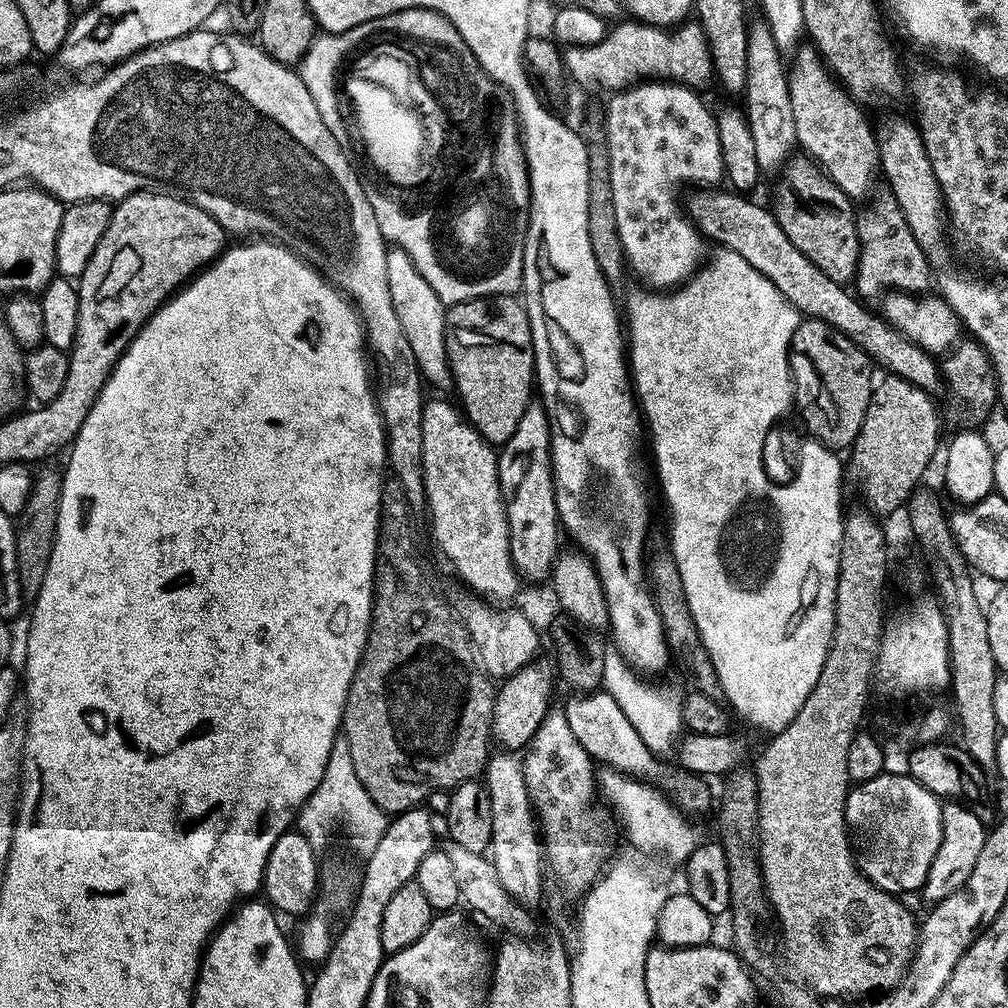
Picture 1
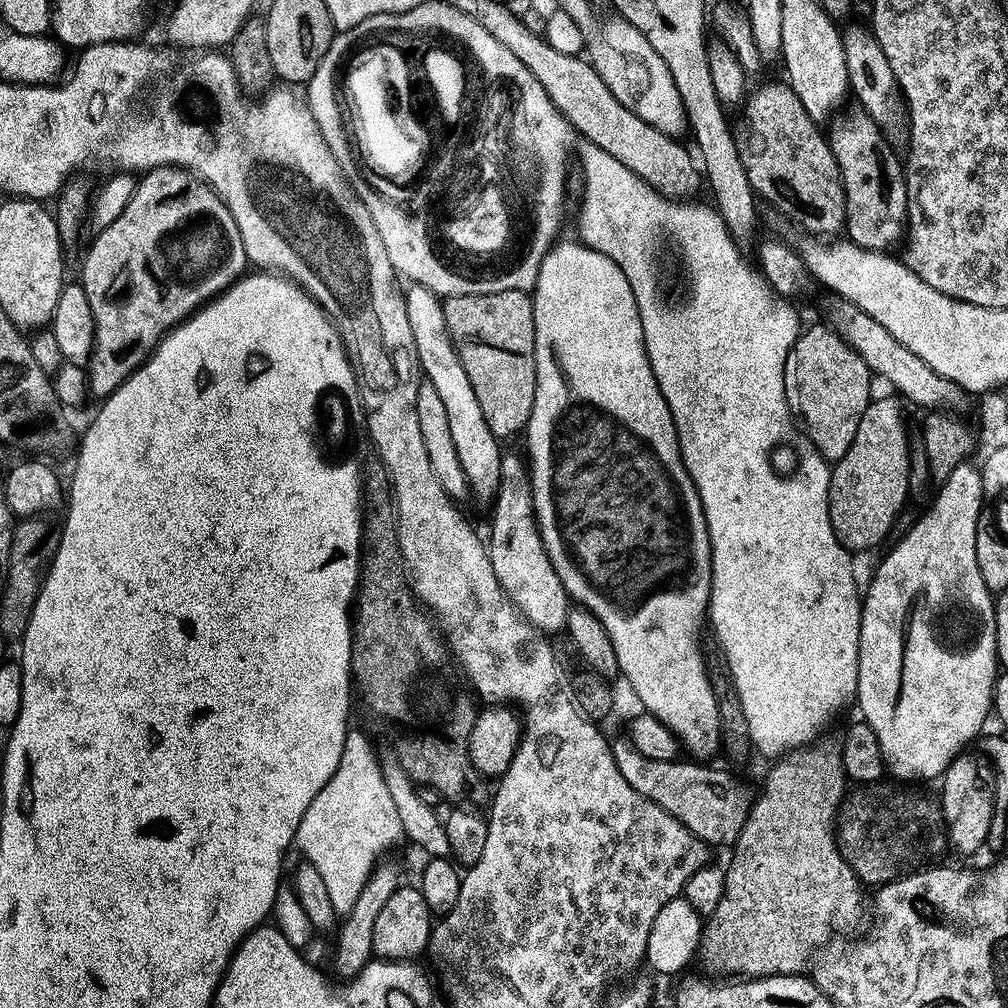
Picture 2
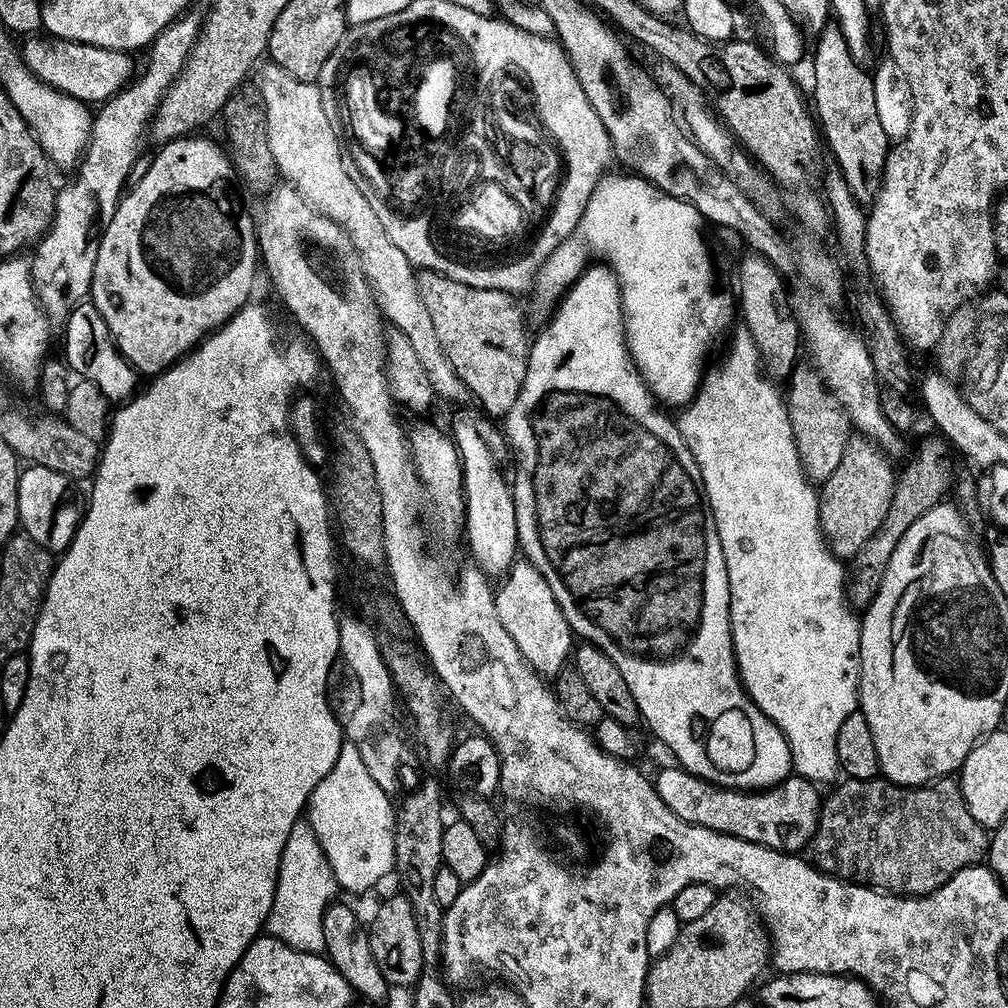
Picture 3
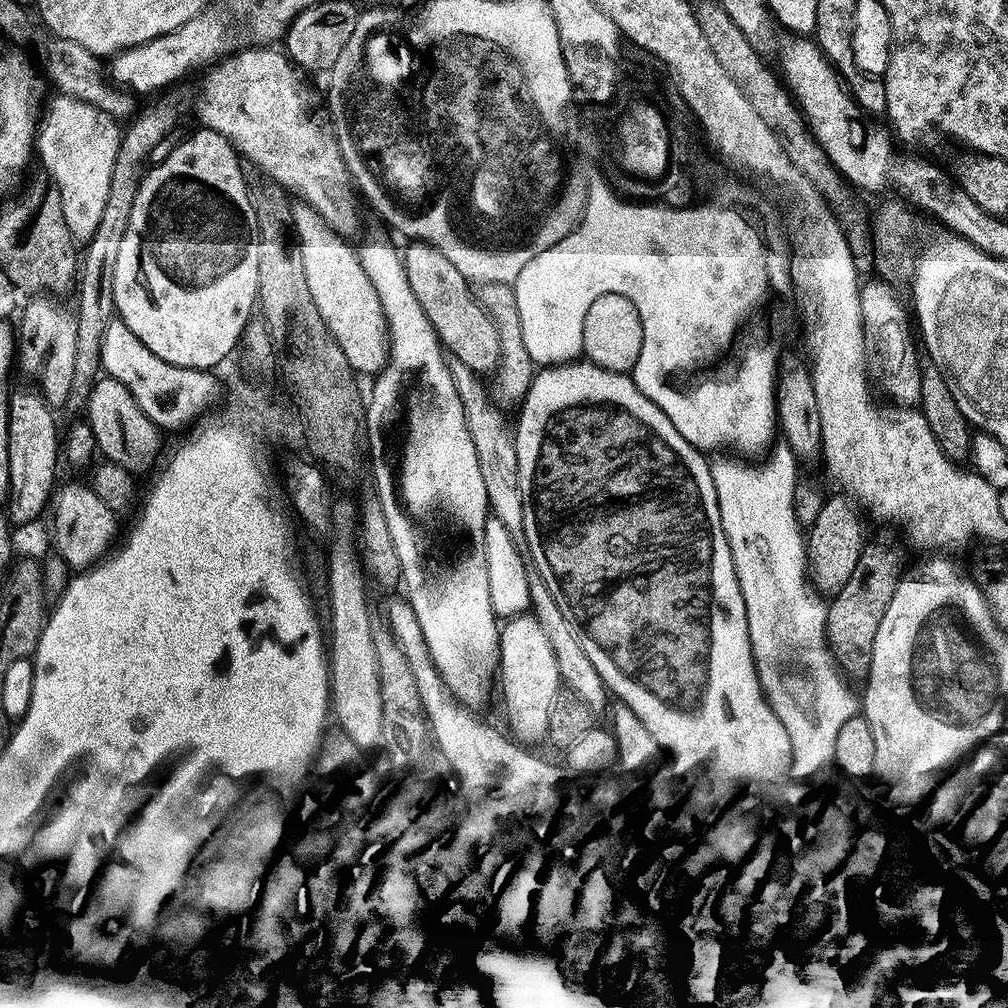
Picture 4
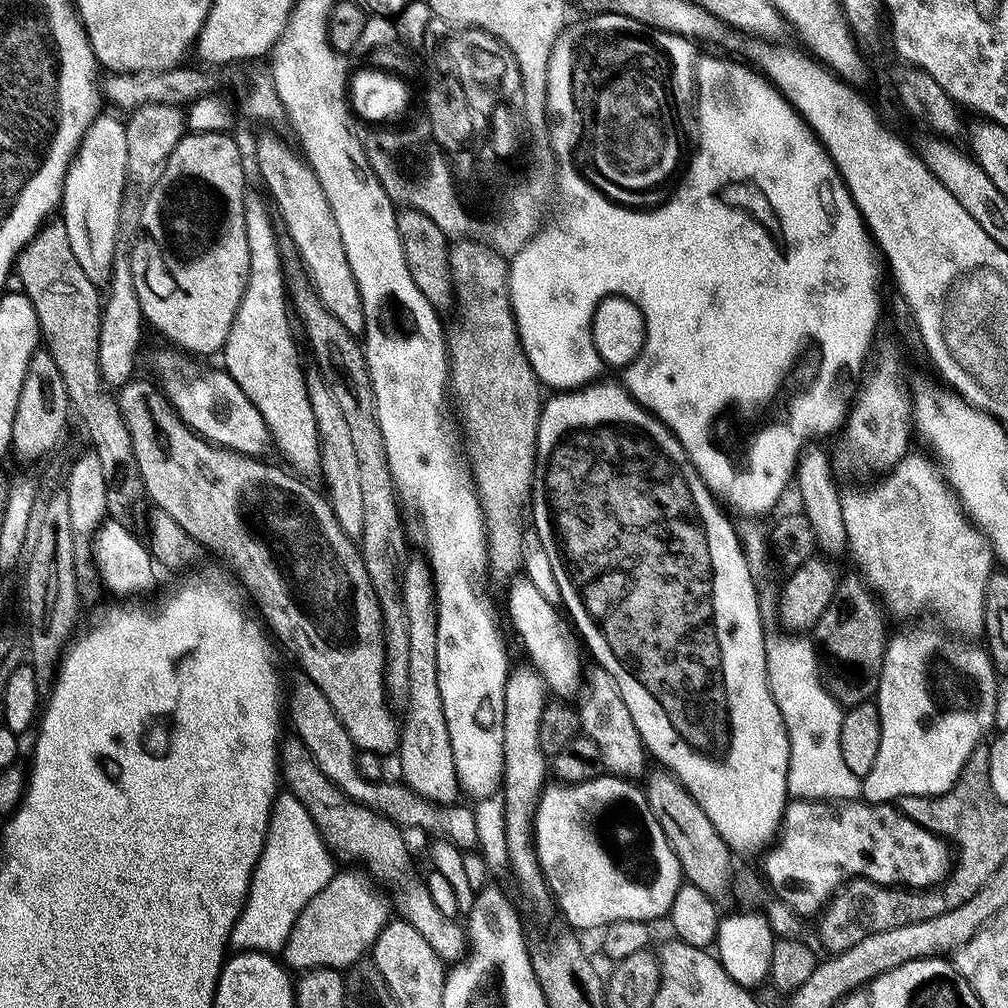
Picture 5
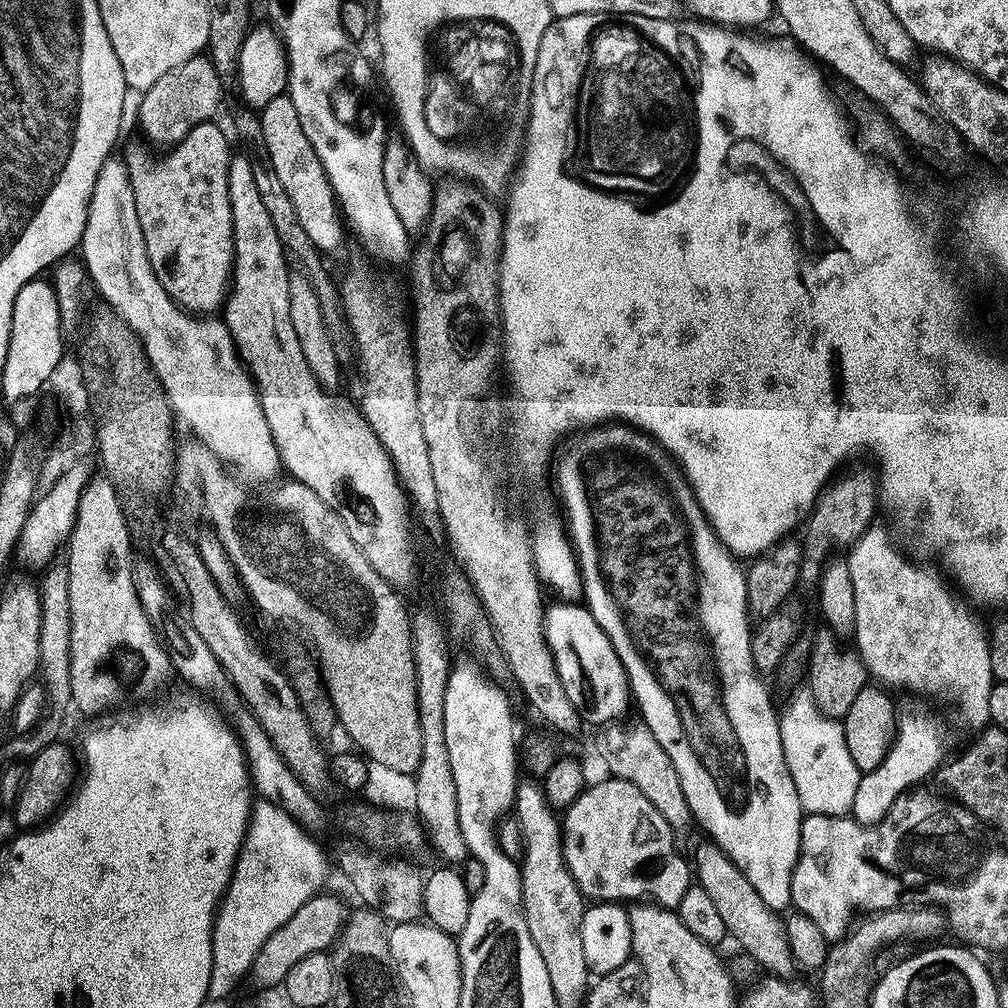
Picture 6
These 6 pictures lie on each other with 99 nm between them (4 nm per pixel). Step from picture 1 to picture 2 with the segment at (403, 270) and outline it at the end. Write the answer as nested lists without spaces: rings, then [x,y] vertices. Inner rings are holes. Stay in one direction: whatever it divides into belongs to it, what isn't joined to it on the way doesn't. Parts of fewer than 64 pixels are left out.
[[[409,283],[407,287],[408,292],[406,288],[403,293],[404,309],[414,338],[419,371],[423,379],[438,390],[438,398],[442,398],[442,406],[446,406],[450,438],[454,438],[454,450],[458,450],[458,462],[468,479],[469,493],[485,502],[491,501],[500,481],[501,441],[492,433],[490,426],[486,426],[482,406],[478,406],[478,398],[474,398],[474,386],[470,386],[466,370],[462,370],[456,345],[448,336],[441,297],[420,284]]]

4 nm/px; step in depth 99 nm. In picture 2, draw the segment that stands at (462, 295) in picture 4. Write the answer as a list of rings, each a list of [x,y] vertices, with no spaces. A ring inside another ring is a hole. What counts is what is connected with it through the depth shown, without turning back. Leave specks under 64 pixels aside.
[[[516,289],[500,293],[450,296],[443,301],[448,336],[456,345],[462,370],[474,386],[482,418],[497,438],[525,431],[536,389],[536,331],[532,297]]]

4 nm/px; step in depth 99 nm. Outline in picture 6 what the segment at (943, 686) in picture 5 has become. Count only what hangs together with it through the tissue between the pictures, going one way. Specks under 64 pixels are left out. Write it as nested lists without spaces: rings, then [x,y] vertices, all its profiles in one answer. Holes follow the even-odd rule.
[[[908,712],[899,717],[896,740],[884,761],[872,772],[865,772],[858,782],[858,794],[854,794],[851,817],[860,824],[877,824],[887,814],[893,802],[906,791],[915,789],[924,772],[935,773],[945,763],[944,740],[940,728],[928,716],[920,712]]]

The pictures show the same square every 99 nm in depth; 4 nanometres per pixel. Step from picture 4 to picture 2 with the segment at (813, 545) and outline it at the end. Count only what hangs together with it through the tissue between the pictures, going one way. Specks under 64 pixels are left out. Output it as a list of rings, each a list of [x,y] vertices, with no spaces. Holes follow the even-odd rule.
[[[884,396],[881,400],[873,399],[865,408],[858,422],[857,433],[846,454],[831,465],[832,477],[828,483],[828,513],[832,529],[841,544],[853,553],[864,552],[875,544],[880,544],[888,536],[896,515],[910,500],[907,482],[909,426],[904,425],[904,412],[900,409],[899,399],[891,400]]]

